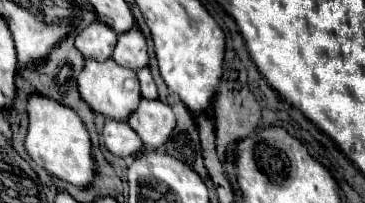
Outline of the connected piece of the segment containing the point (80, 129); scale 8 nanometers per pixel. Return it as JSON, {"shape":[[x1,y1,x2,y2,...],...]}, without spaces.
{"shape":[[31,95,29,97,29,133,25,139,25,149,31,159,47,169,51,175,75,185,75,187,89,187,95,179,95,159,91,149,91,137,83,125,83,121,71,111,71,107,59,105,57,101]]}

